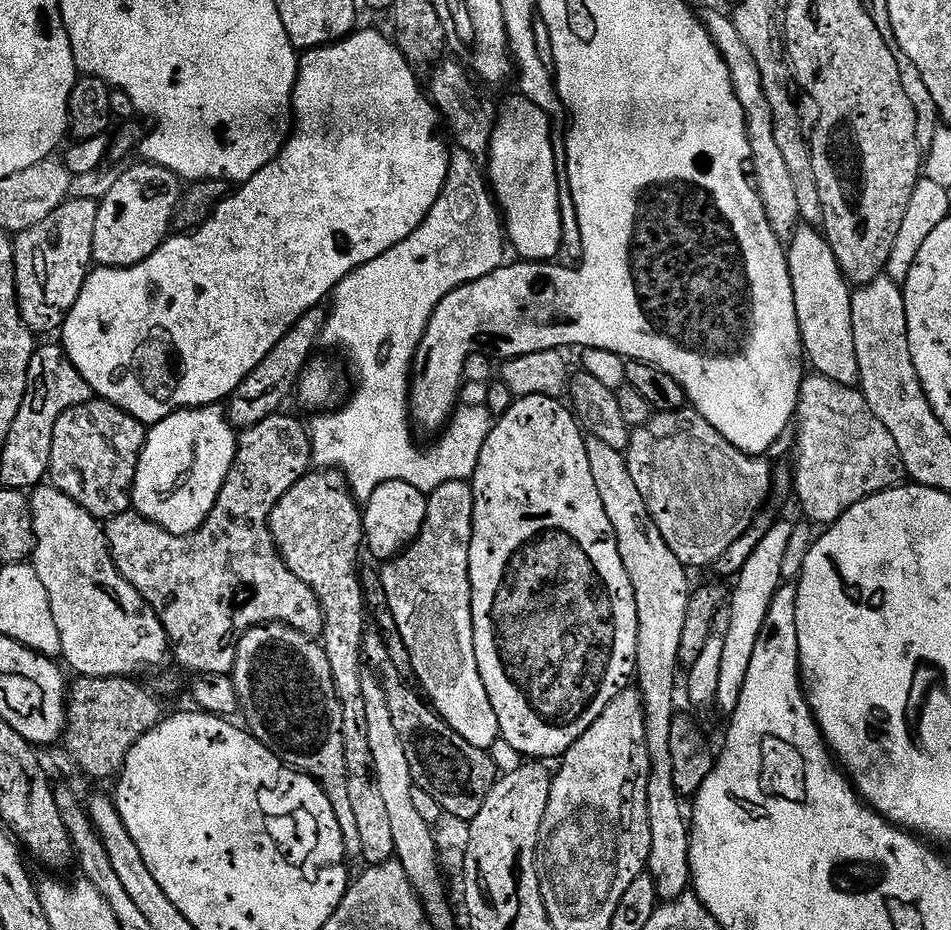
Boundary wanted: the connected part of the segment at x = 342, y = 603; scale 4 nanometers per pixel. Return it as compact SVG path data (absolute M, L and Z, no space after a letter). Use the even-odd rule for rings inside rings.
M312 470L308 475L303 476L302 479L290 486L290 490L286 490L286 494L282 494L282 498L274 506L274 510L268 515L268 529L272 535L272 541L276 543L276 549L280 551L280 556L283 557L288 569L292 571L295 576L302 578L302 582L306 582L306 586L310 586L310 590L314 590L314 594L320 603L320 609L324 611L324 630L322 633L322 643L324 646L324 653L330 662L330 670L334 678L334 690L338 694L338 702L342 706L342 742L346 750L346 770L348 771L348 781L350 782L350 803L356 815L356 825L358 825L358 835L362 842L362 860L365 865L371 866L373 864L385 864L387 860L395 857L396 851L394 850L394 834L390 827L390 817L386 810L386 805L382 798L381 792L378 791L378 782L374 774L374 762L370 758L370 737L368 731L368 724L366 723L366 702L362 699L362 678L365 676L365 671L362 668L362 653L364 650L364 633L366 631L366 609L364 607L364 591L360 585L360 552L362 556L362 549L365 547L364 542L364 513L361 505L358 503L355 496L352 495L352 489L348 486L348 477L342 472L335 470Z

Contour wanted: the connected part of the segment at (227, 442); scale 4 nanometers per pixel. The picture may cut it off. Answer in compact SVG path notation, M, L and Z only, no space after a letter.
M220 406L183 408L181 412L170 414L162 422L151 425L144 437L144 449L132 483L131 507L175 536L197 532L216 505L218 494L230 474L236 457L237 439L237 429L228 421L227 411Z

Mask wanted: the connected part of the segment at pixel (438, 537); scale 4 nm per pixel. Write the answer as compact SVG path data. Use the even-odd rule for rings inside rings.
M455 480L446 482L446 486L438 486L438 490L428 496L426 522L422 530L399 556L383 565L380 577L390 602L390 610L394 614L394 622L398 622L402 642L406 642L406 650L410 650L412 674L419 691L436 715L441 716L458 734L462 734L470 746L488 750L501 734L498 714L494 714L494 706L490 706L490 694L486 694L486 686L482 686L482 674L474 654L472 587L468 569L473 518L474 494L469 481Z

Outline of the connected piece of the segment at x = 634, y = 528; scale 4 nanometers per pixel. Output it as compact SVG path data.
M589 435L588 457L594 486L602 498L602 506L614 526L618 550L634 586L634 602L638 606L638 650L636 651L635 683L644 703L646 750L648 751L648 785L646 810L650 814L650 858L647 875L654 878L656 895L661 901L676 900L689 891L692 883L690 866L690 820L682 797L674 786L674 766L670 763L670 726L678 711L676 705L676 668L681 667L682 629L686 623L686 606L690 595L689 569L666 546L662 530L654 522L642 493L630 475L624 452L606 446L597 436Z

